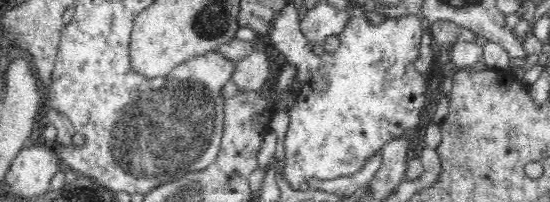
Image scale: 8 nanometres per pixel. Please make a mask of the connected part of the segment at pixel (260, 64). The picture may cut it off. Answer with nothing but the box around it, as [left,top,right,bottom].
[230,50,270,93]

